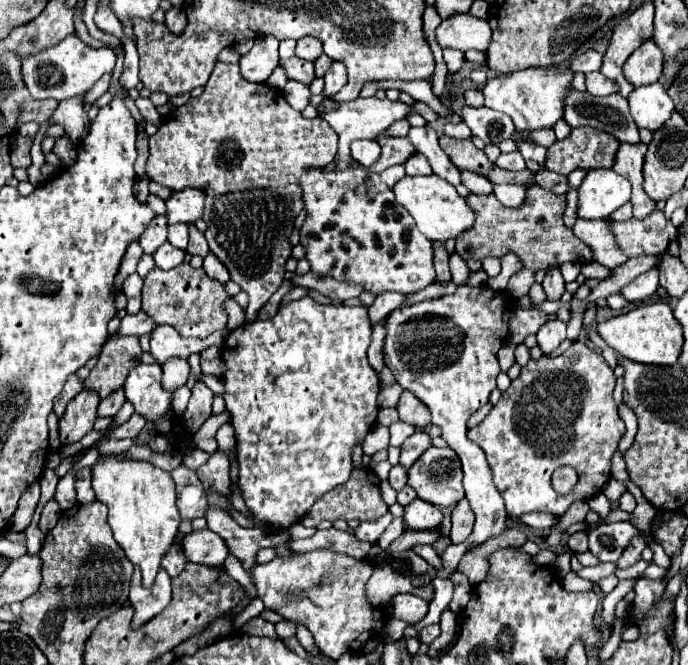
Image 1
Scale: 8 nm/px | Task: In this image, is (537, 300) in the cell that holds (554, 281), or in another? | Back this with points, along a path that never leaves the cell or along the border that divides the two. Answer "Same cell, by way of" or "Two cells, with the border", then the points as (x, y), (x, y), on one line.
Two cells, with the border (541, 282), (542, 287), (544, 287), (544, 291), (546, 292), (546, 297), (548, 298), (548, 300)

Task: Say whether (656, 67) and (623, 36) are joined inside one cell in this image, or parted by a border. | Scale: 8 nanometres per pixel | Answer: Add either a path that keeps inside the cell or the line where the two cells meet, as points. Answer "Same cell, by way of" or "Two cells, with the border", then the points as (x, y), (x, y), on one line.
Two cells, with the border (635, 88), (634, 85), (629, 84), (628, 78), (624, 77), (624, 63), (636, 49), (640, 48), (643, 42), (652, 38)

